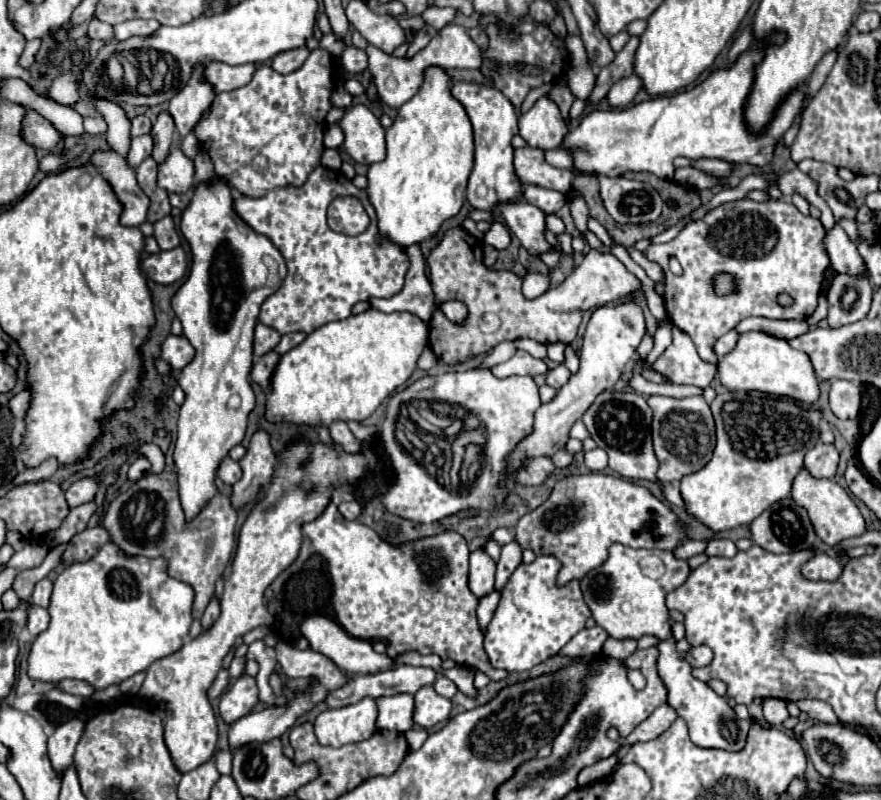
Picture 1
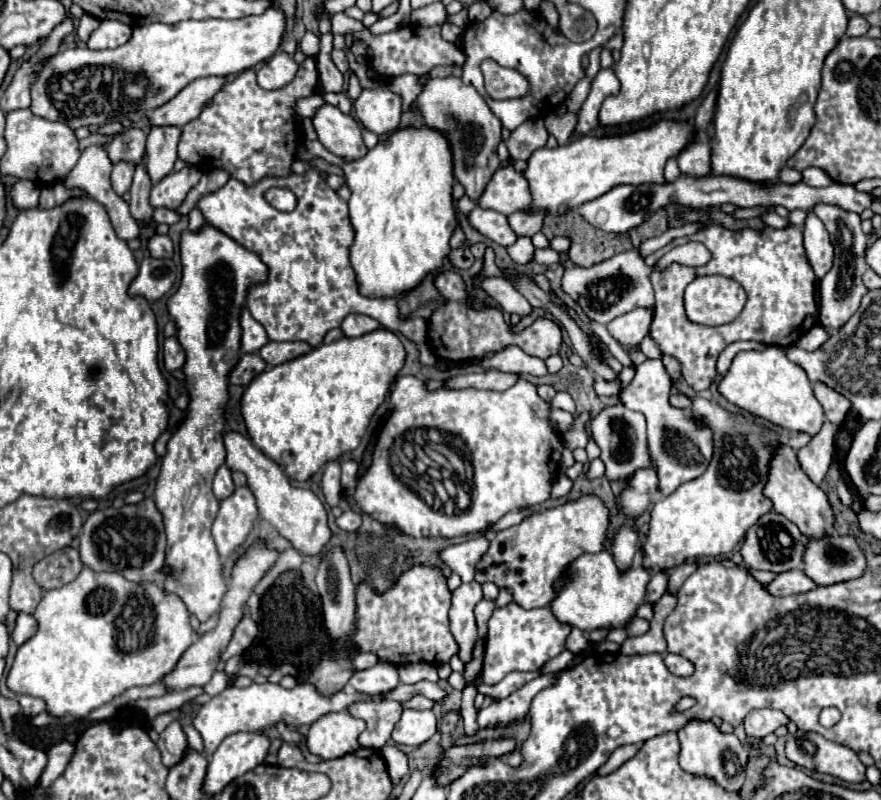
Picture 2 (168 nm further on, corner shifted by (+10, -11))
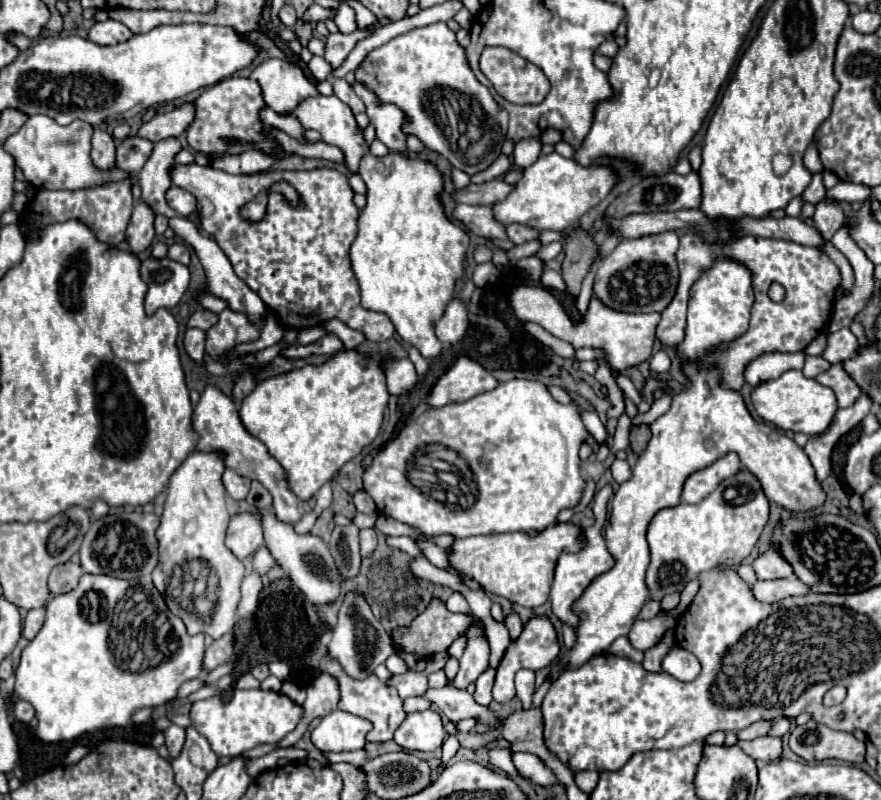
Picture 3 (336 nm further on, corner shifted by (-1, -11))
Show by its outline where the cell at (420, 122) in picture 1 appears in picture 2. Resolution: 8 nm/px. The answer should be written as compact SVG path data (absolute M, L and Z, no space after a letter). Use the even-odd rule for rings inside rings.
M407 126L393 132L387 140L371 148L365 158L355 162L343 162L339 156L331 154L321 146L319 140L306 141L297 150L297 159L311 162L315 158L325 158L331 164L339 164L345 172L347 186L351 188L349 216L355 228L355 242L351 246L351 264L357 272L359 292L365 296L403 296L407 290L415 288L427 272L441 268L443 258L451 252L449 238L455 226L453 212L453 156L449 156L449 140L441 132L433 132L429 126Z

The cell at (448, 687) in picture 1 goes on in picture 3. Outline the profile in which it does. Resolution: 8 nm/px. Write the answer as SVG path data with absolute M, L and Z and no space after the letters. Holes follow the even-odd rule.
M404 698L404 712L422 712L430 708L430 700L428 698Z

